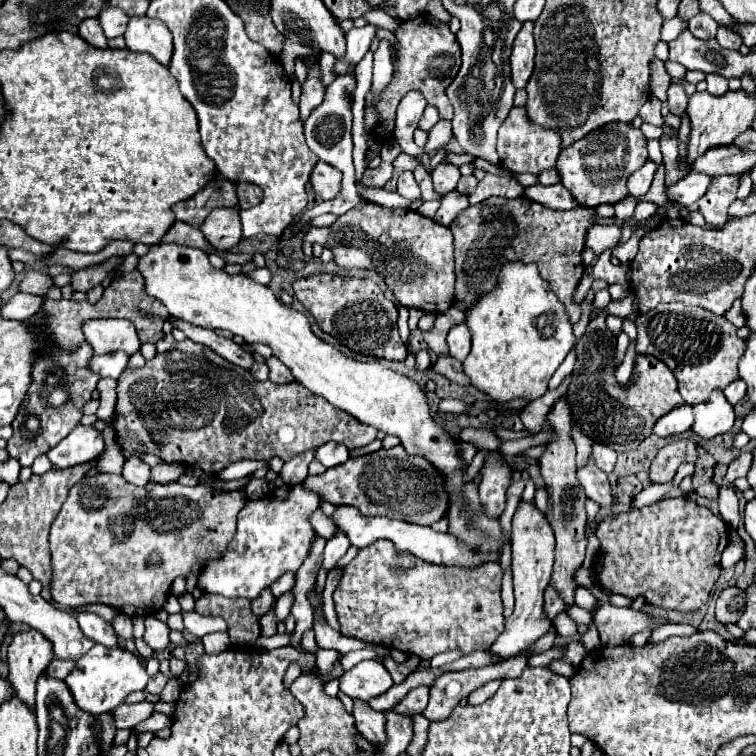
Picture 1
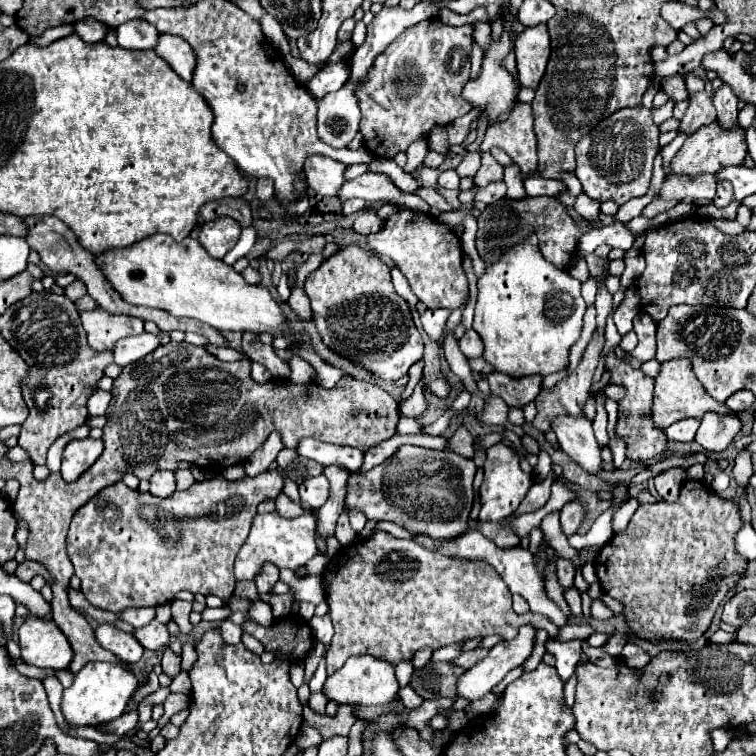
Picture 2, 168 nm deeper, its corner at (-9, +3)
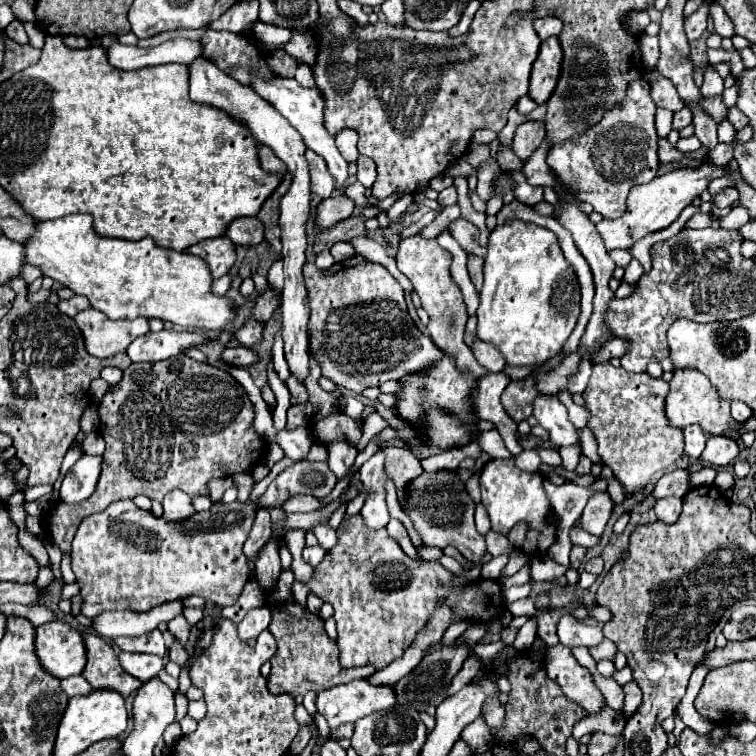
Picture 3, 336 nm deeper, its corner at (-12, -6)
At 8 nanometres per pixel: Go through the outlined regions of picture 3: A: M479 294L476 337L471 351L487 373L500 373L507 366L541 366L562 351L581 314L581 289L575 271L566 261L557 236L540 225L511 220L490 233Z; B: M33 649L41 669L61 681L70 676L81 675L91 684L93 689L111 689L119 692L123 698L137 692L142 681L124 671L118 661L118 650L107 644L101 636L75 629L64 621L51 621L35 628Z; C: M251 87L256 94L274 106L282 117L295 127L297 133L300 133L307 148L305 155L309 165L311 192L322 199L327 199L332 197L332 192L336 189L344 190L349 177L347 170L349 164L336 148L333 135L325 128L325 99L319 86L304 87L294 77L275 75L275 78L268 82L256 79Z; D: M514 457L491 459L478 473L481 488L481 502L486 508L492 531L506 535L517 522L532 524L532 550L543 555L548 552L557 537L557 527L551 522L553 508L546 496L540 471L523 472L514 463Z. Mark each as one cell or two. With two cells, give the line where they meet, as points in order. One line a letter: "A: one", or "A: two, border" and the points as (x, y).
A: two, border (477, 339), (479, 338), (493, 345), (503, 358), (505, 364)
B: two, border (81, 631), (80, 640), (84, 649), (84, 666), (81, 674)
C: two, border (307, 149), (315, 151), (325, 162), (329, 173), (335, 179), (337, 188)
D: one

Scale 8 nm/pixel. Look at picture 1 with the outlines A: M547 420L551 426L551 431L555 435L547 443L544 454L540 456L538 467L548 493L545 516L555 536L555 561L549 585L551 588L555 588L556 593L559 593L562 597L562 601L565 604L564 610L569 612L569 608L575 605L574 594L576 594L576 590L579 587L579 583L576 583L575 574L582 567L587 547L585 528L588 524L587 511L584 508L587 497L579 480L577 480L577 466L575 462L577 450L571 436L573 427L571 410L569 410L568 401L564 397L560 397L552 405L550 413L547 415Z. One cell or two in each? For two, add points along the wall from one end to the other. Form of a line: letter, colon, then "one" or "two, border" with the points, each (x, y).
A: one

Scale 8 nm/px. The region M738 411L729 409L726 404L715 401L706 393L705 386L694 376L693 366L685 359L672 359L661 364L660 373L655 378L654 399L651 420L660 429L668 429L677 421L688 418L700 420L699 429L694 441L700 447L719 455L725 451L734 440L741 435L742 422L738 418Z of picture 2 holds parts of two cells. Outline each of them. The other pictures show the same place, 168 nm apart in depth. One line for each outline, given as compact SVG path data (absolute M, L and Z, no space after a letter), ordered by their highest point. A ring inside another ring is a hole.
M672 359L661 364L660 373L655 378L654 399L651 420L660 429L668 429L677 421L688 418L702 419L707 413L727 414L735 417L738 411L729 409L726 404L715 401L706 393L705 386L694 376L693 366L685 359Z
M707 413L700 419L700 426L694 441L697 441L703 449L718 456L741 435L741 424L738 416Z

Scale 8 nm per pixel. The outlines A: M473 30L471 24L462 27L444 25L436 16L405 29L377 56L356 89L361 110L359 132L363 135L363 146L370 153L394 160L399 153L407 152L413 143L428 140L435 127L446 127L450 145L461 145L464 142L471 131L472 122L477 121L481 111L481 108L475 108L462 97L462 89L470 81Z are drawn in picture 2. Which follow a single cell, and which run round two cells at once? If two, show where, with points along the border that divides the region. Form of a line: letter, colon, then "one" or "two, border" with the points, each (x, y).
A: two, border (474, 107), (459, 116), (444, 126)

